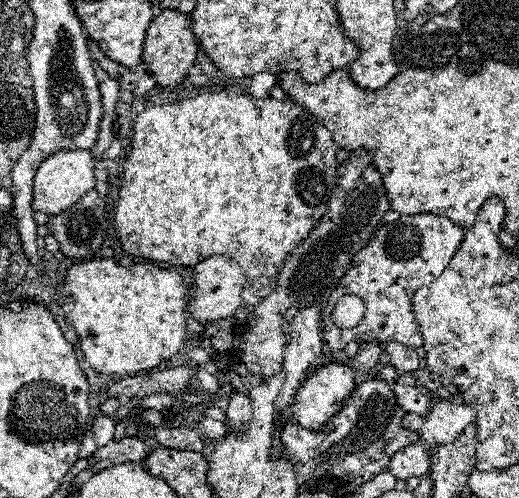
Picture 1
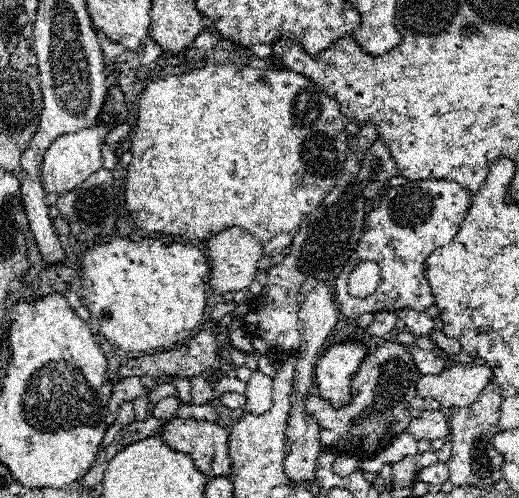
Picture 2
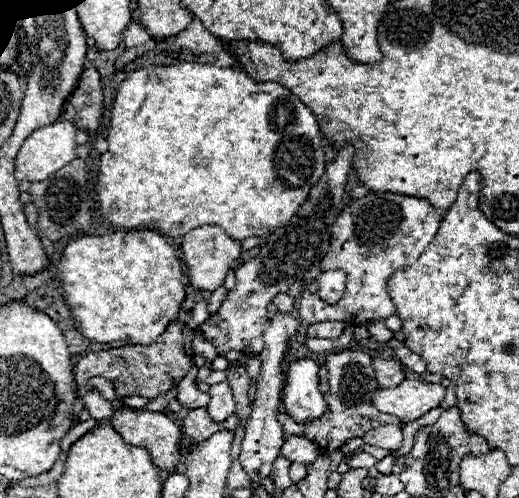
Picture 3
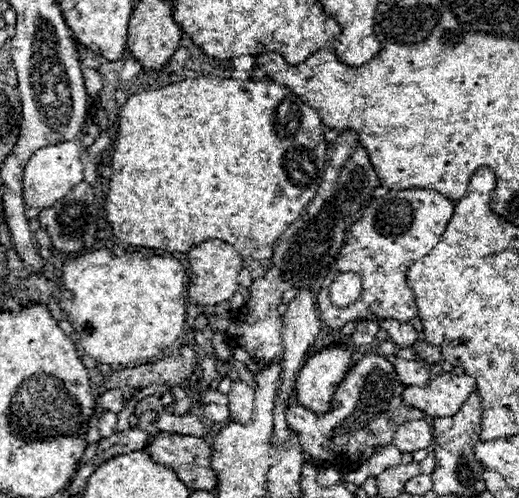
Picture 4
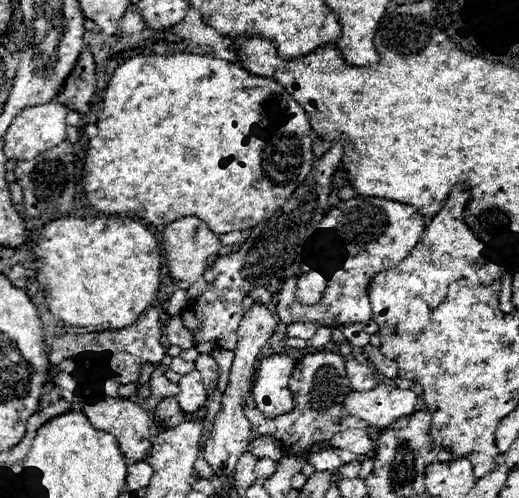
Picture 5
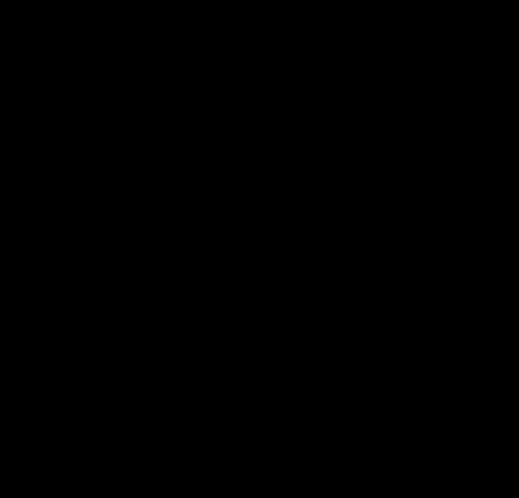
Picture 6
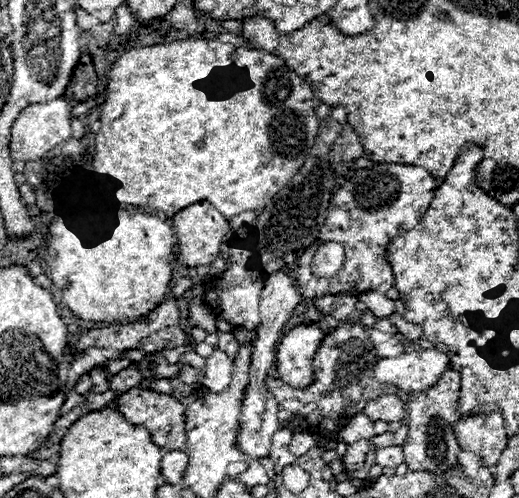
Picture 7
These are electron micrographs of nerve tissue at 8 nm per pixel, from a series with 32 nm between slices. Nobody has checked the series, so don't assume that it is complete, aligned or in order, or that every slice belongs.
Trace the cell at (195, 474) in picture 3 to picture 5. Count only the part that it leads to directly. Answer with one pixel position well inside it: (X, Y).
(175, 450)

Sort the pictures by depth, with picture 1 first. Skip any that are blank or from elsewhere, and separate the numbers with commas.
1, 4, 2, 7, 5, 3

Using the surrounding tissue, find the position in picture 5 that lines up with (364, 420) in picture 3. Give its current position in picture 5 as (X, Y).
(333, 422)

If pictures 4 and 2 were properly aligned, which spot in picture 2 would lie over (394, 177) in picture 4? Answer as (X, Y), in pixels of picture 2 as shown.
(413, 166)

